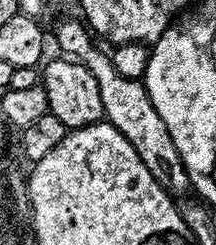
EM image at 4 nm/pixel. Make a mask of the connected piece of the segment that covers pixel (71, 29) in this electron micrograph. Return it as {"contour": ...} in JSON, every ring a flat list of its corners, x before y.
{"contour":[[81,21,62,22,58,26,58,46,63,55,73,58,75,62,84,64,92,76,96,76,96,84,100,84,100,100,104,100,104,118,121,132,124,140,136,148,136,156,144,160,144,168,152,172,154,179,163,186,167,194,182,196,191,189,190,177,180,160,180,152,176,152,176,144,172,144,172,136,168,132,168,124,160,120,160,112,152,104,146,91,145,81,129,78,114,67,114,62,98,50,97,41,90,42,92,34]]}

